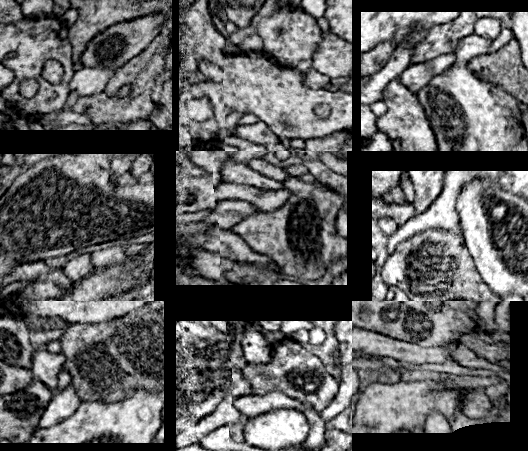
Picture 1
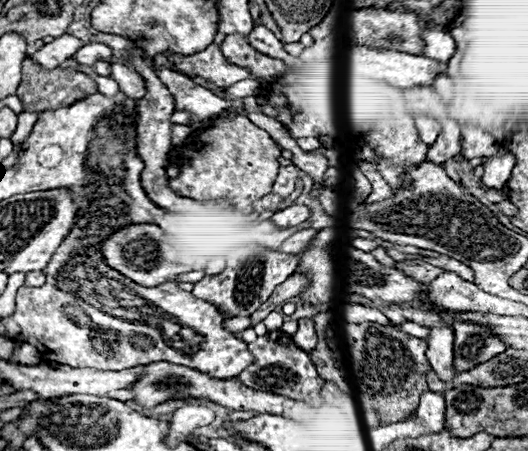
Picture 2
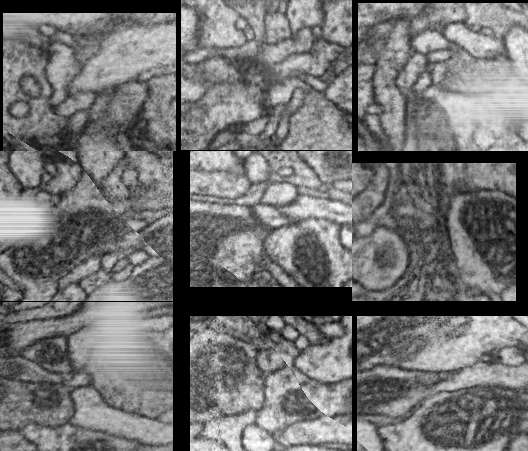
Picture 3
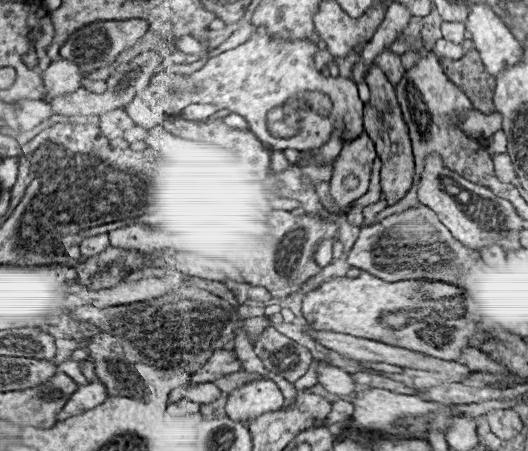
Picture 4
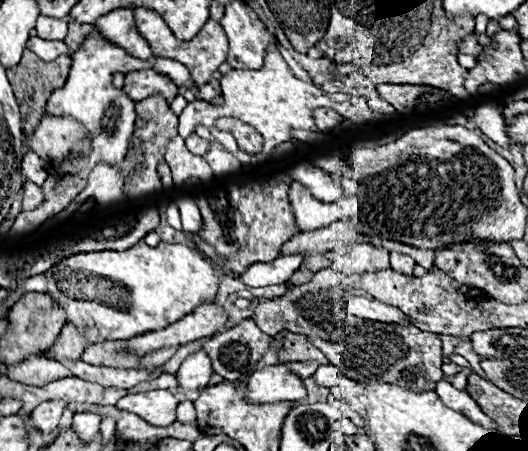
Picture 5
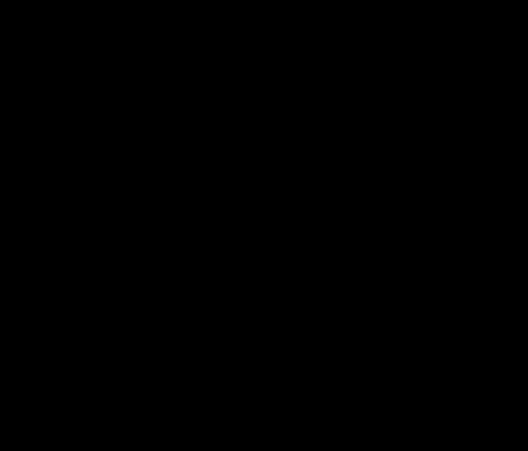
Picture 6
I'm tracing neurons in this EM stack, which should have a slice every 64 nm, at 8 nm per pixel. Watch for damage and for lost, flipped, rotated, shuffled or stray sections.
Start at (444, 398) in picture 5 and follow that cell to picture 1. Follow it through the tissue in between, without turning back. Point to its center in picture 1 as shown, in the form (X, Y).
(65, 403)

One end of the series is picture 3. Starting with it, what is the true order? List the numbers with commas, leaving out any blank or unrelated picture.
3, 2, 1, 4, 5

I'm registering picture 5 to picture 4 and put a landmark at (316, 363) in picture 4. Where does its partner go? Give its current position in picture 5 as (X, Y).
(204, 359)

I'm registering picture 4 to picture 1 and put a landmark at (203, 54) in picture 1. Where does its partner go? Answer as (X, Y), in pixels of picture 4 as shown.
(190, 36)

